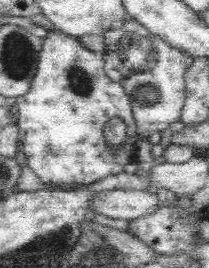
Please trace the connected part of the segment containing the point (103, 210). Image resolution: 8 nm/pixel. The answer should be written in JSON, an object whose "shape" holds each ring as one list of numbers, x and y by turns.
{"shape":[[112,191,91,198,91,209,113,220,138,220,154,214,159,206,156,194,148,191]]}

